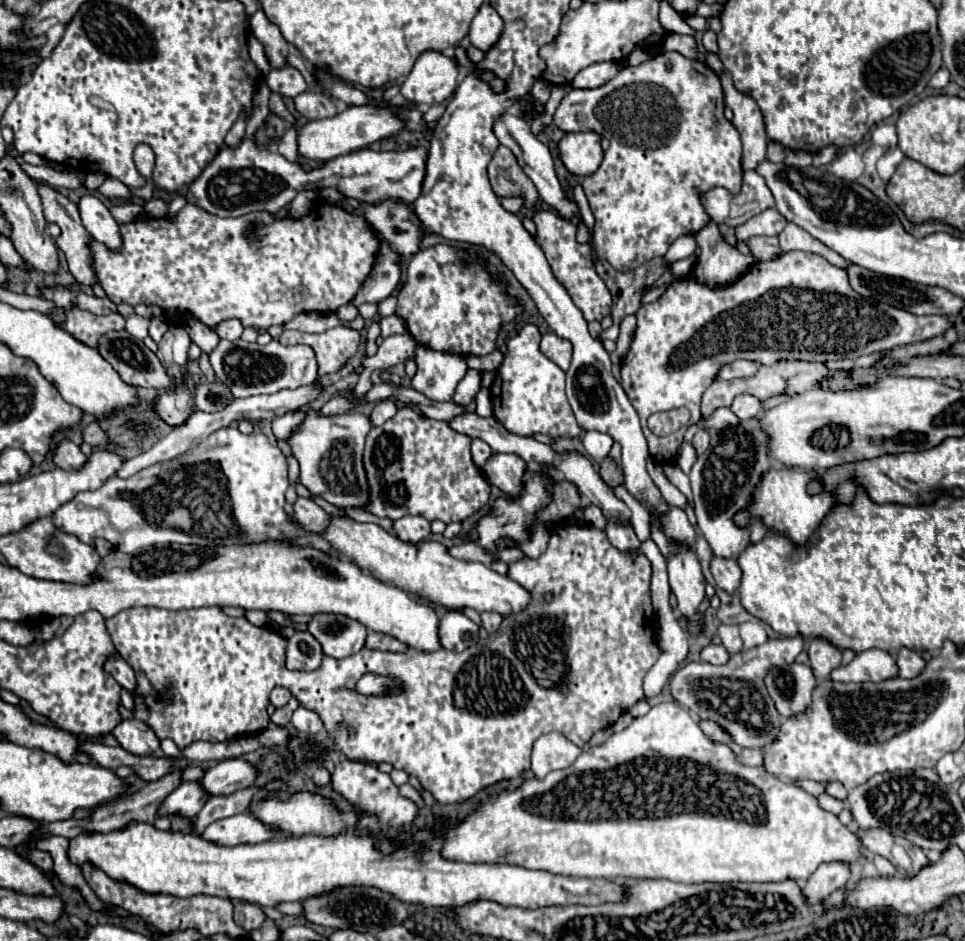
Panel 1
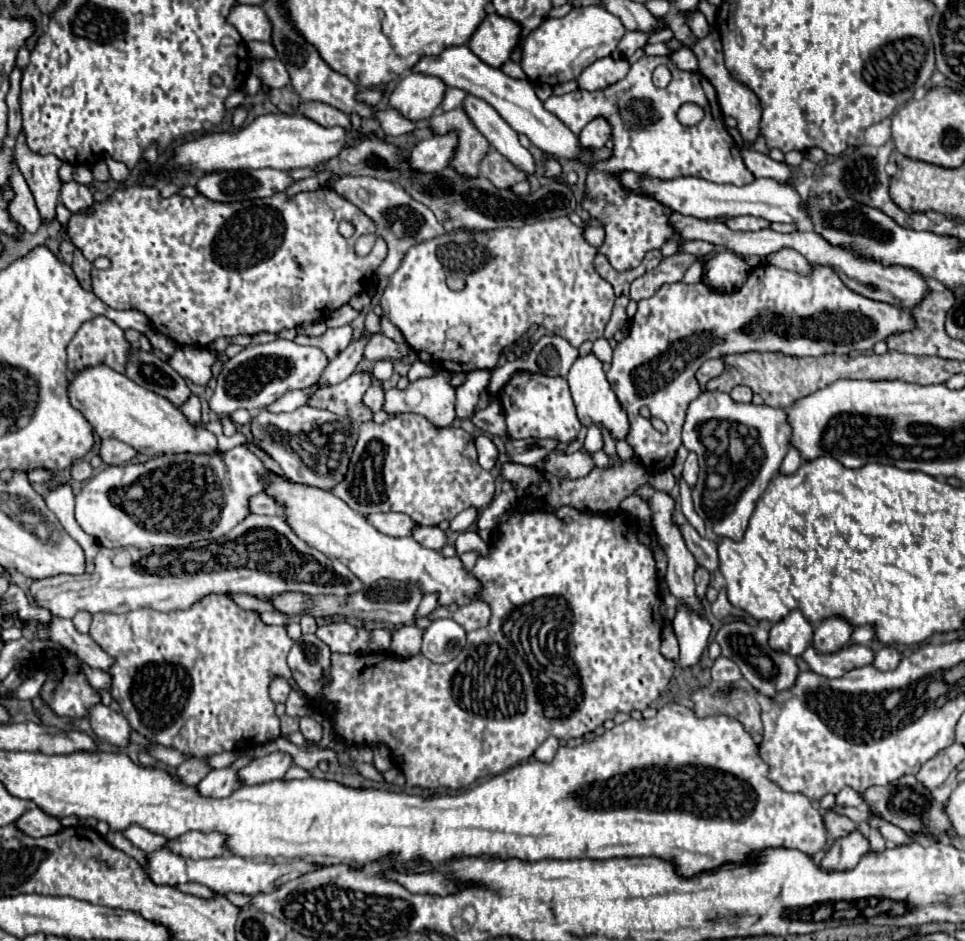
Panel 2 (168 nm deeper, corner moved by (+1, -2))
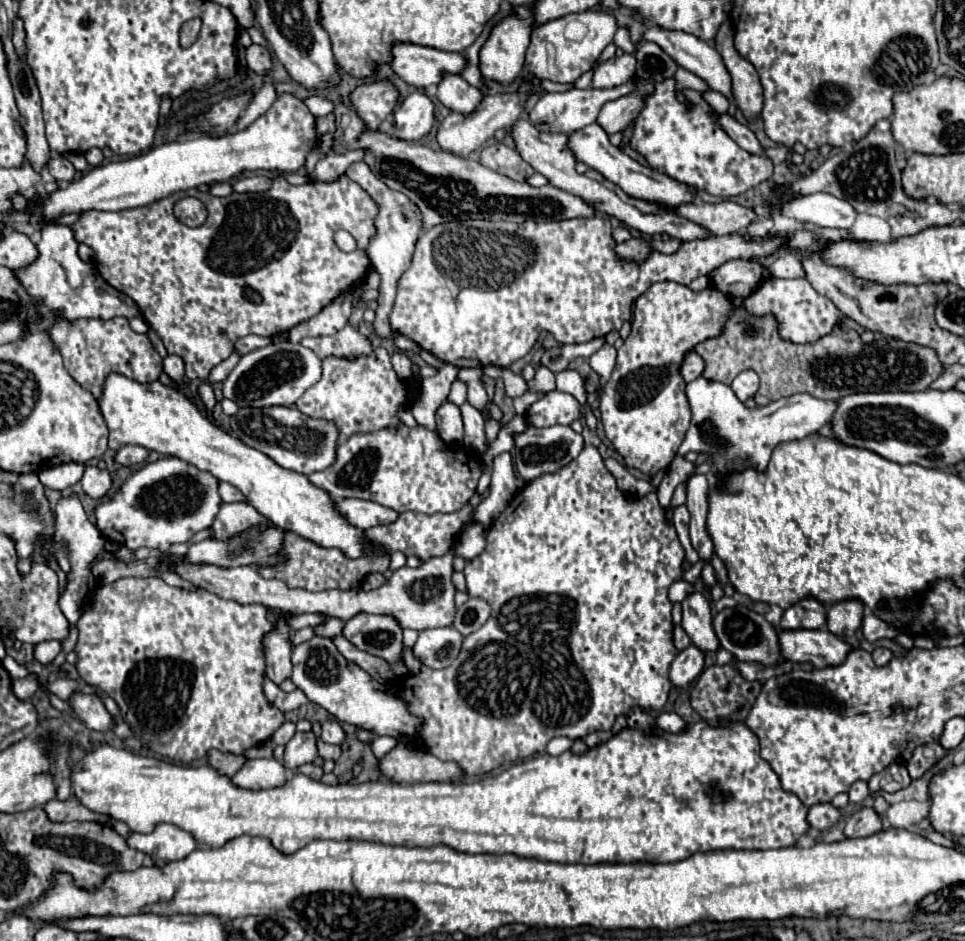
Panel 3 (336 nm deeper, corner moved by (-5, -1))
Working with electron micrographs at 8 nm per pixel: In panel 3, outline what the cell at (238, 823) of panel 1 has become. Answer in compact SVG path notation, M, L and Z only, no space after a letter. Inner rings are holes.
M158 824L158 828L152 834L132 832L126 842L130 848L136 848L144 854L154 854L164 862L184 860L198 846L192 834L174 828L172 824Z

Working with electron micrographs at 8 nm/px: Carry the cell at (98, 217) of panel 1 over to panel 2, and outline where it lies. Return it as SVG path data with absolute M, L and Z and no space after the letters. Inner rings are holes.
M68 181L62 183L60 189L60 201L72 211L72 213L82 213L82 211L90 211L94 199L92 193L86 185L80 185L76 181Z

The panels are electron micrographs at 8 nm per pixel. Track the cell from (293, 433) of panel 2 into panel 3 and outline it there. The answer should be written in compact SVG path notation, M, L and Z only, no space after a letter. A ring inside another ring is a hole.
M270 406L270 408L240 408L230 422L230 434L240 438L250 448L260 450L270 456L282 468L294 470L298 474L310 476L314 472L322 472L336 462L338 454L338 436L340 430L334 422L324 418L312 418L302 414L298 408L286 406Z

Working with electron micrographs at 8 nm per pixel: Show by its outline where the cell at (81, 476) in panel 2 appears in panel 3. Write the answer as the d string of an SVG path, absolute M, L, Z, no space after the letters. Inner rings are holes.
M90 464L86 466L86 472L84 472L84 476L82 476L80 482L82 482L84 492L88 496L92 496L94 500L102 498L110 490L110 486L112 486L108 470L100 470L98 466L90 466Z

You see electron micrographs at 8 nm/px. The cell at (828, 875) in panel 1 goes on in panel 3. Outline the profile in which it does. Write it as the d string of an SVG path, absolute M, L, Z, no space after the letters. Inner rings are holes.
M862 808L854 812L844 826L846 838L868 838L882 830L882 820L872 808Z

